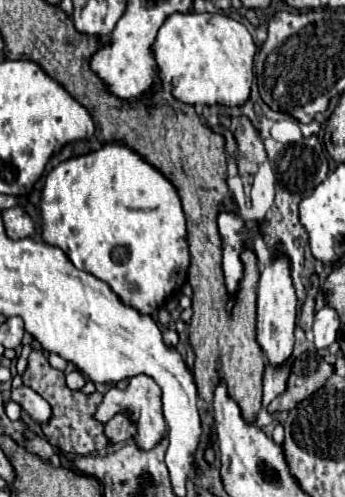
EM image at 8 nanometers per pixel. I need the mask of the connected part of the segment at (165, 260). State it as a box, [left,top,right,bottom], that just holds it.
[42,142,190,316]

